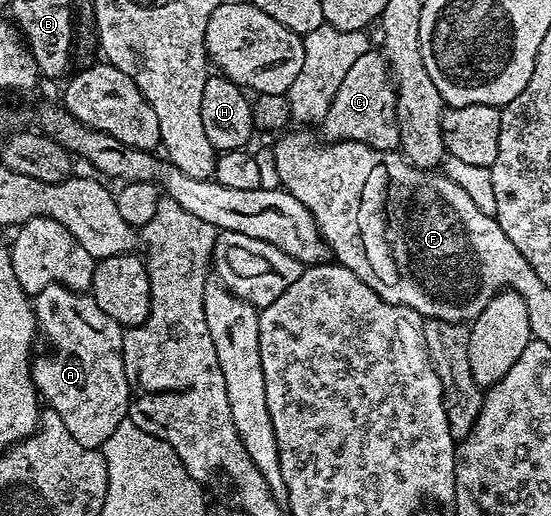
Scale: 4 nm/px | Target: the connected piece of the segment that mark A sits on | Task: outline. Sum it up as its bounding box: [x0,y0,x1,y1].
[31,285,131,450]

